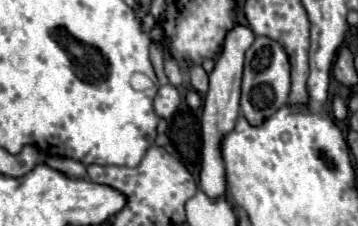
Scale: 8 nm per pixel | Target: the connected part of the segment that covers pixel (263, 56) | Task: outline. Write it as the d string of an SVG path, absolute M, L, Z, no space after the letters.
M256 36L254 44L246 50L244 78L242 78L242 100L240 110L252 122L262 122L268 114L274 114L290 94L290 62L284 46L272 38Z

